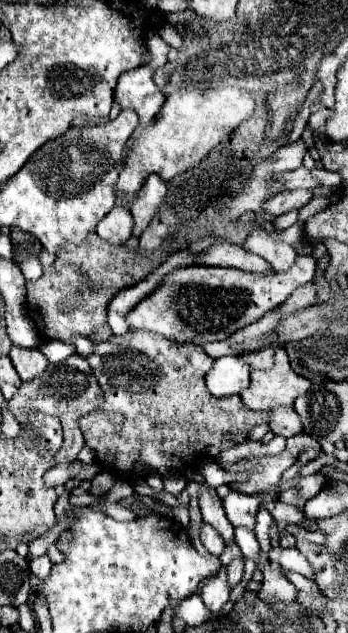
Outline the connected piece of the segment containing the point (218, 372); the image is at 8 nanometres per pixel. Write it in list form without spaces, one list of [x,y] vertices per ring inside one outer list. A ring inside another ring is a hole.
[[[222,356],[214,362],[206,376],[206,386],[212,396],[232,396],[246,390],[250,384],[250,368],[238,356]]]

